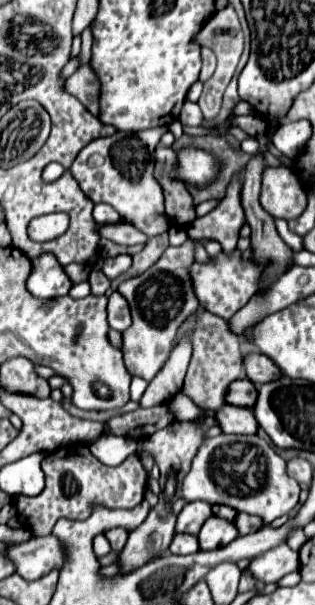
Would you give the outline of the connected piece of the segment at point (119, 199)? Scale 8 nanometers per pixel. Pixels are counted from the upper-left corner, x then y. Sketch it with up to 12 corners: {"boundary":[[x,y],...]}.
{"boundary":[[168,127],[118,131],[70,173],[148,237],[170,229],[154,151]]}

